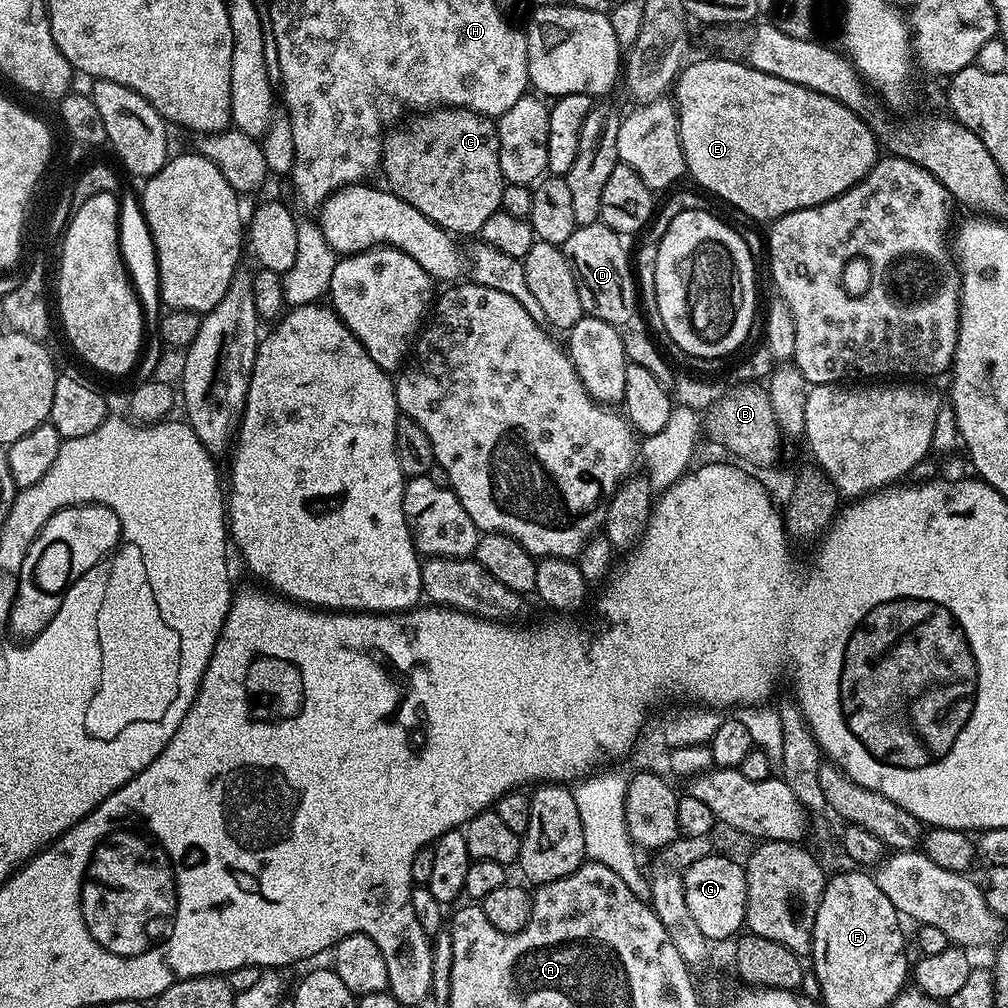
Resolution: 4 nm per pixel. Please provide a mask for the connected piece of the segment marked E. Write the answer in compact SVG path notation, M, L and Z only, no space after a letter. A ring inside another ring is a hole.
M724 59L728 60L700 60L697 62L697 64L692 65L689 63L687 67L685 67L683 71L680 72L678 79L674 84L674 93L676 92L676 96L674 95L674 102L677 112L680 113L680 141L682 142L682 150L684 151L684 167L689 177L692 175L693 178L696 179L697 182L705 188L706 191L713 192L713 194L716 195L718 199L725 200L725 202L728 204L733 204L733 206L736 207L738 211L745 212L745 214L748 215L750 219L765 220L765 222L776 220L778 217L790 214L799 208L813 208L819 204L824 204L827 202L827 200L838 198L846 190L850 190L852 187L854 187L854 185L856 185L859 180L864 180L866 178L866 174L876 164L878 153L876 153L876 136L871 132L870 129L868 129L869 121L865 119L865 117L859 116L858 113L856 113L854 110L850 110L842 102L838 102L834 98L826 98L826 94L818 94L806 86L798 86L794 82L786 82L782 78L774 78L770 74L762 74L762 70L754 70L753 68L749 68L747 64L741 62L739 59Z

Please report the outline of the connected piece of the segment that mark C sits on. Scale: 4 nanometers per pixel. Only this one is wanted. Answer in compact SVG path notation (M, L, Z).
M434 108L417 116L420 117L409 128L389 131L384 136L382 173L388 179L387 187L410 202L414 210L426 214L426 218L433 220L439 228L444 228L457 237L475 237L482 226L486 226L486 218L500 211L500 199L506 183L500 169L497 121L468 108Z

